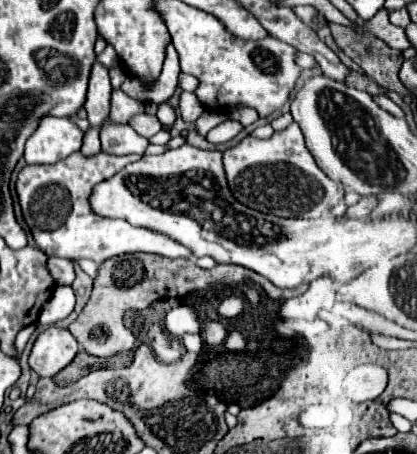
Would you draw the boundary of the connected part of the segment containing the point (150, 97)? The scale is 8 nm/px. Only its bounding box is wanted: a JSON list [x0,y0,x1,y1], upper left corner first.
[121,44,179,104]

